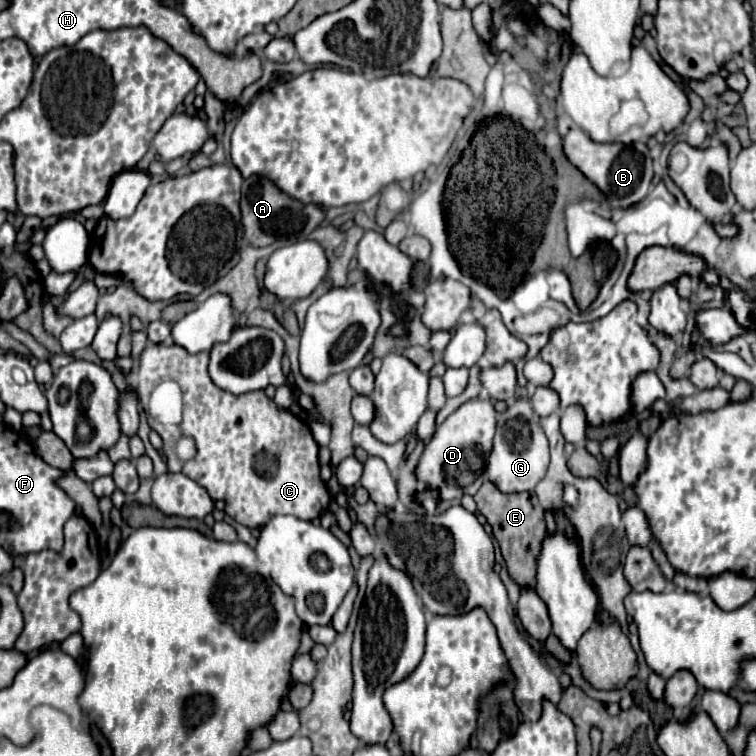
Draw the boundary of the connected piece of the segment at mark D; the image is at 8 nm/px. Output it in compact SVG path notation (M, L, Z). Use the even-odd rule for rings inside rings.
M469 399L453 415L437 427L435 437L425 443L425 451L417 465L417 477L431 487L439 487L443 499L459 499L469 493L475 495L481 487L479 475L491 455L493 435L497 429L497 411L493 399Z

